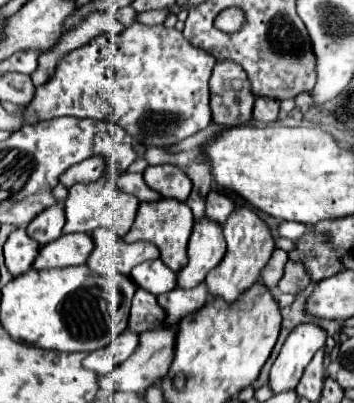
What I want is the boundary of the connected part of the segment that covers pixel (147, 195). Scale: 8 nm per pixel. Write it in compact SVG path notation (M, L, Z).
M125 171L125 173L119 175L117 185L119 185L121 191L139 197L139 201L159 201L159 197L161 197L157 191L153 191L153 189L149 189L145 185L141 173L129 173L129 171Z

